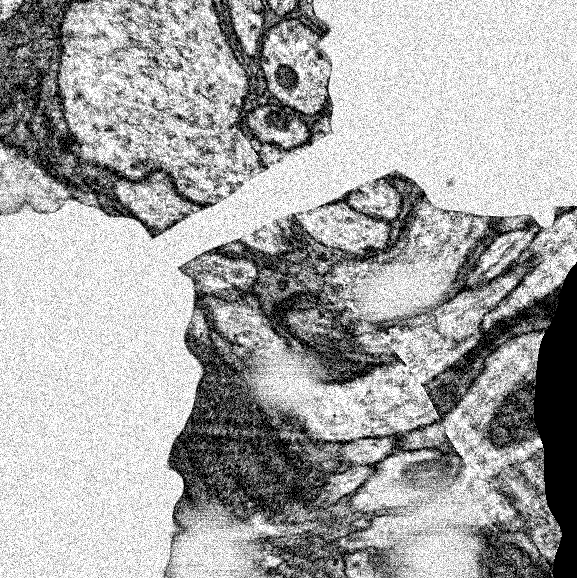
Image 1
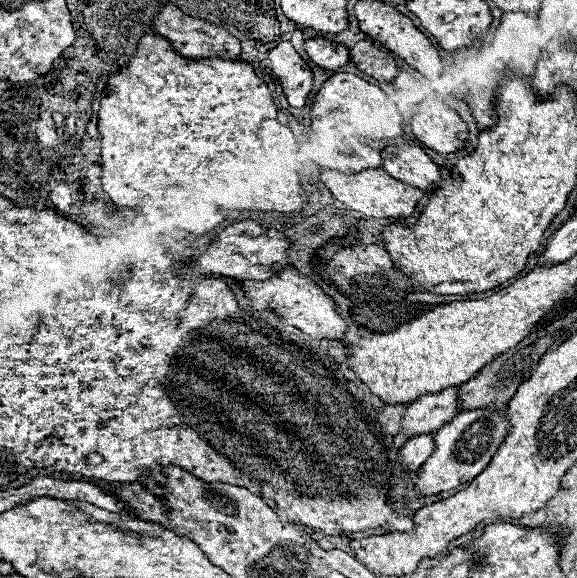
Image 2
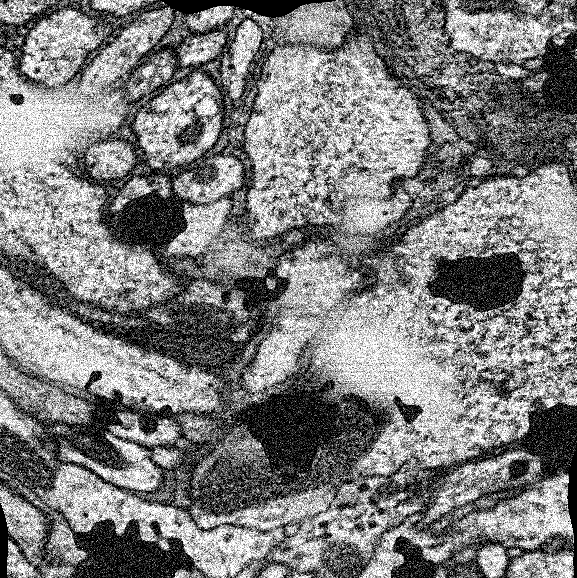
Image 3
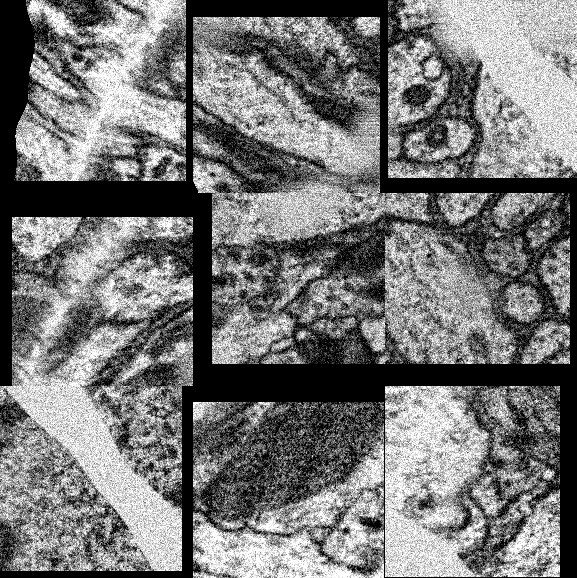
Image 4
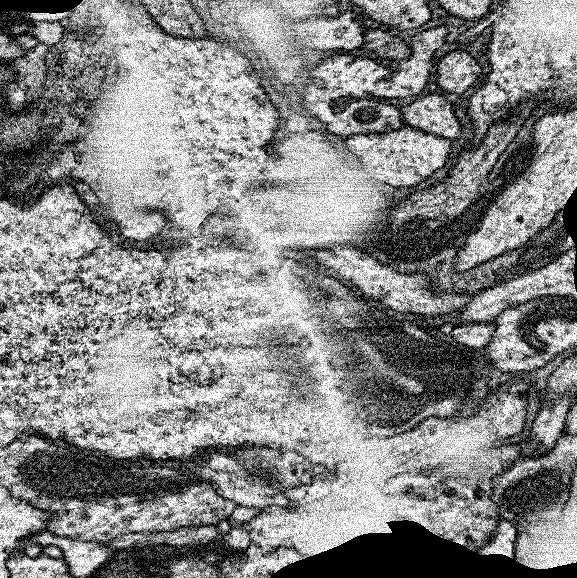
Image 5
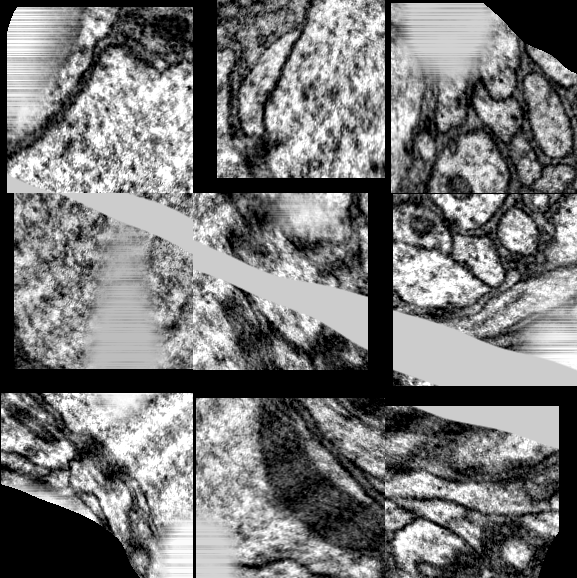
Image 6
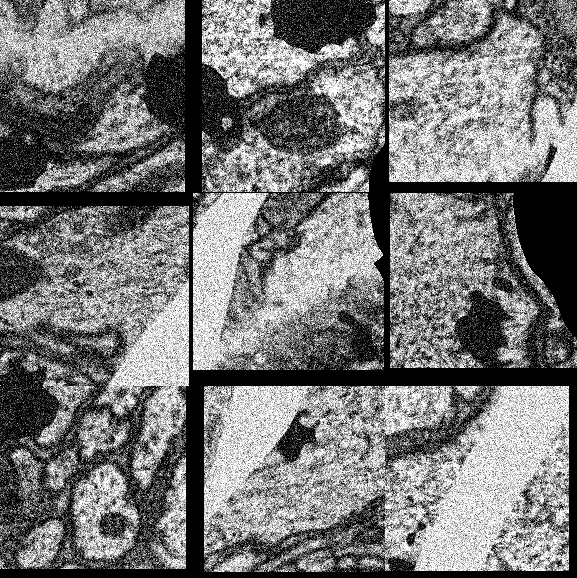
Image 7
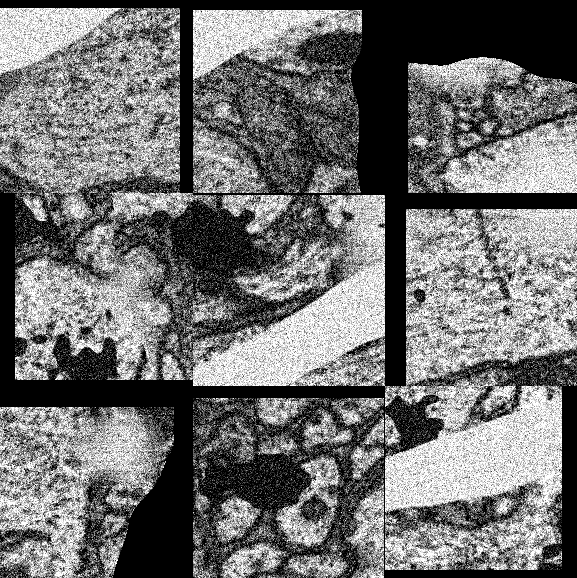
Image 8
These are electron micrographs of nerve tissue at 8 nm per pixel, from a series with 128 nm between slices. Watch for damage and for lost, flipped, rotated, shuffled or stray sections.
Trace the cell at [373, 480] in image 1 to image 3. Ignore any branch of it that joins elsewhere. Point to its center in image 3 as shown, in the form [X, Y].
[117, 462]

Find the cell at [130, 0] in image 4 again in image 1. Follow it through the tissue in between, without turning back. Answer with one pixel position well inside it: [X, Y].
[364, 451]

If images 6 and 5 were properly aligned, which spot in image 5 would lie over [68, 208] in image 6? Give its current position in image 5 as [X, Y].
[21, 357]

